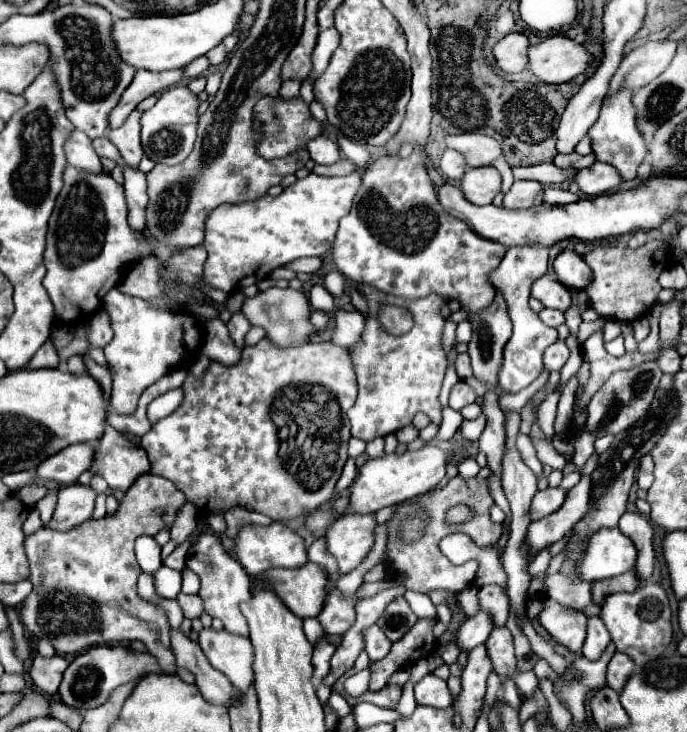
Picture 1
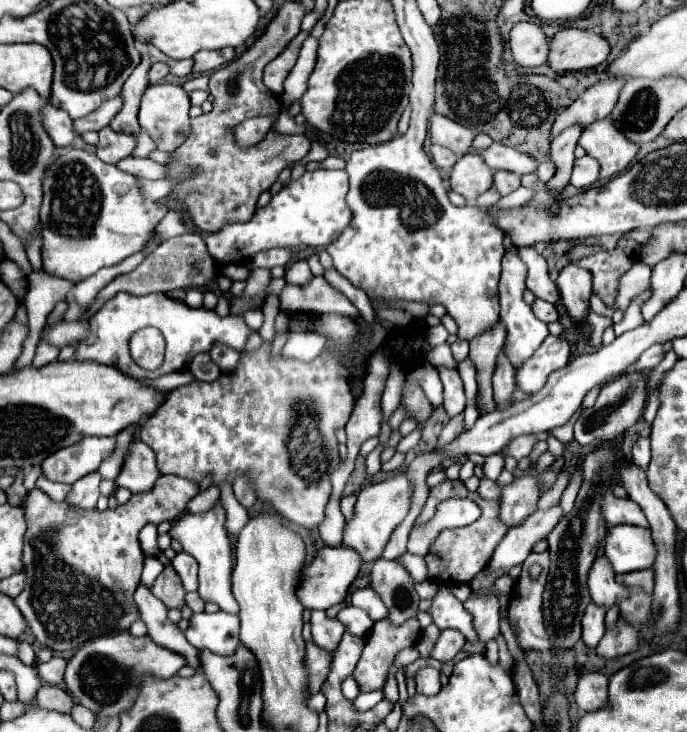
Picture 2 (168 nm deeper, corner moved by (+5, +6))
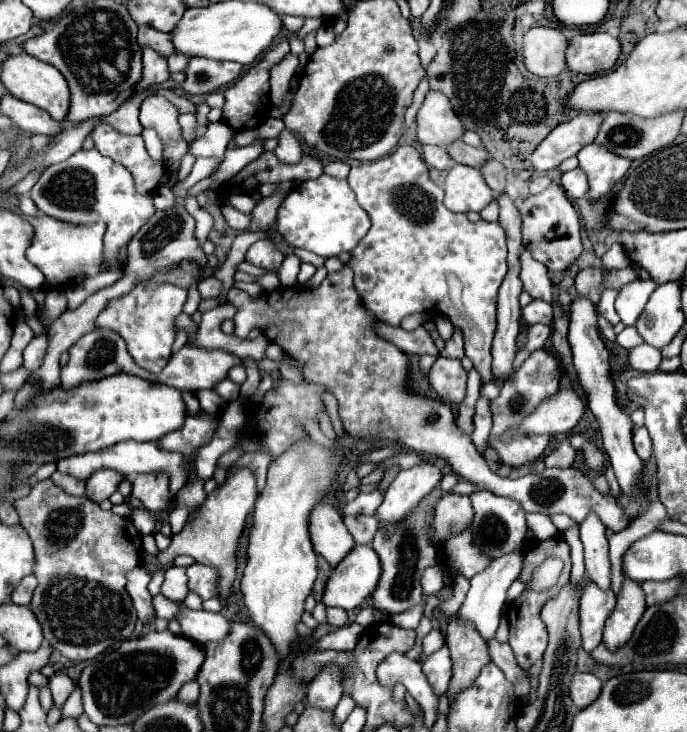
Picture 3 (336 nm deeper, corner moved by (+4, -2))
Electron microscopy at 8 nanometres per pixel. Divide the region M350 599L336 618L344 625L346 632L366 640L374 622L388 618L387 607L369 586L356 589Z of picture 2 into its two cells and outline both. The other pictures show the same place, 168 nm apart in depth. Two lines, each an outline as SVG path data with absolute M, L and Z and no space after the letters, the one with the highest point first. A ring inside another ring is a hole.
M369 586L364 589L356 589L356 591L351 594L350 599L350 604L366 611L374 622L388 618L387 607L385 607L379 595L376 595L375 591Z
M347 603L346 607L337 613L336 618L344 625L346 632L364 640L369 636L374 625L374 621L366 611L350 603Z

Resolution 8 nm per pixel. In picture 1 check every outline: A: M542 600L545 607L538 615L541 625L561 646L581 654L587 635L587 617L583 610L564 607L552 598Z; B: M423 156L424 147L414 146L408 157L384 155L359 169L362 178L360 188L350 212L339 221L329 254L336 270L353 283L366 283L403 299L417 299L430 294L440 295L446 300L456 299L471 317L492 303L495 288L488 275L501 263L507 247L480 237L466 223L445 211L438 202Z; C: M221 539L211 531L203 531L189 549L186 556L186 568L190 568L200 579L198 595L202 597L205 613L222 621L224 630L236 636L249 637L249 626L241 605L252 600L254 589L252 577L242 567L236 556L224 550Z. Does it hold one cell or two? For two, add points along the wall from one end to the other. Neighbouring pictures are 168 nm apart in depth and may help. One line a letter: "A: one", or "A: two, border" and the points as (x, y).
A: one
B: one
C: one

